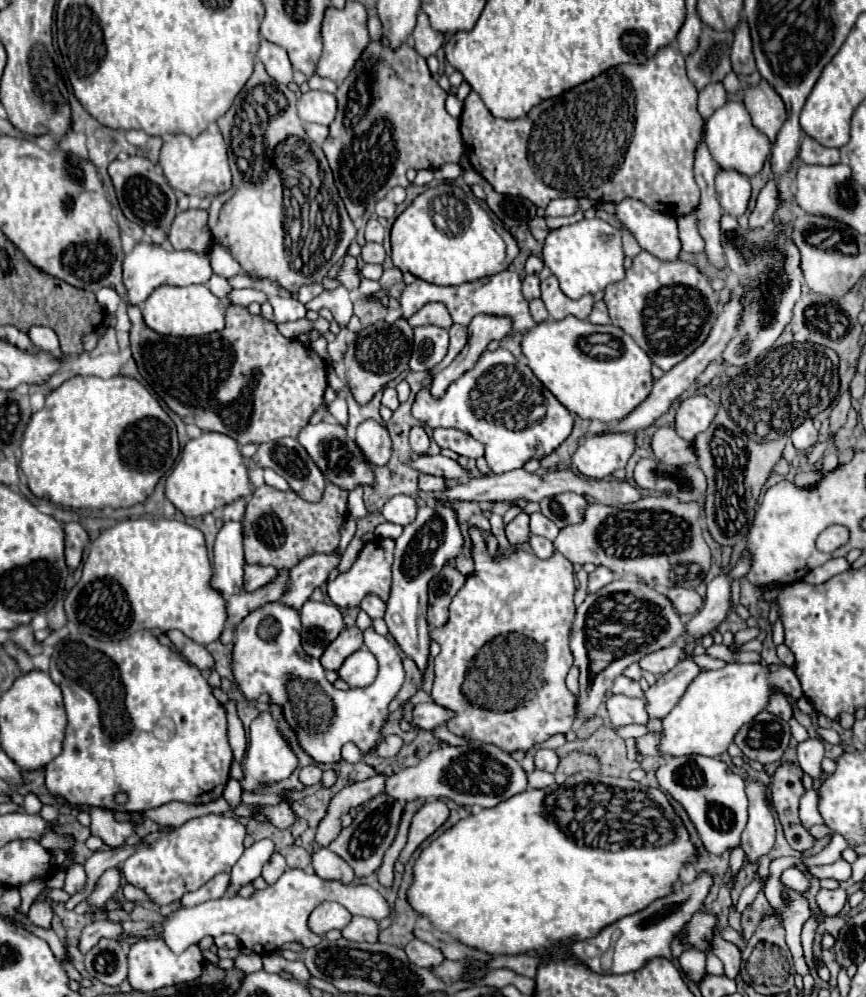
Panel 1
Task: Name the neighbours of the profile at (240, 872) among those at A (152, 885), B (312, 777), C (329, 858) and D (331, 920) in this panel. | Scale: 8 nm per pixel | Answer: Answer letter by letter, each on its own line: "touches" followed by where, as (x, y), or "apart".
A: touches (237, 860)
B: apart
C: apart
D: apart

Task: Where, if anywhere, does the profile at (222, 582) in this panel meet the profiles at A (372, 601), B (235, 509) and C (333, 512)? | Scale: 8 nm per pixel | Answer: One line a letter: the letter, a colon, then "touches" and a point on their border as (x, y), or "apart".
A: apart
B: touches (232, 520)
C: touches (243, 542)

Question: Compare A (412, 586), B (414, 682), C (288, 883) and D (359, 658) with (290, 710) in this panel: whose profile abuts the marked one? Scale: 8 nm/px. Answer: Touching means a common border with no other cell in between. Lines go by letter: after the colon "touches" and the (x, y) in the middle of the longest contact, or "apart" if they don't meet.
A: touches (396, 646)
B: touches (401, 686)
C: apart
D: touches (377, 672)

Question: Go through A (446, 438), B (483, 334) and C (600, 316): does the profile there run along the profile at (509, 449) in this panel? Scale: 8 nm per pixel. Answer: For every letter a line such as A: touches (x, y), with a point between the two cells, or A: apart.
A: touches (466, 434)
B: touches (455, 379)
C: apart

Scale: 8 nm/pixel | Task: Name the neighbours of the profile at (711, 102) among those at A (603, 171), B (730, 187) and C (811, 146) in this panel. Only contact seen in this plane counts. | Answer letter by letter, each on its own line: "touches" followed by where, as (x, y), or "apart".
A: touches (697, 108)
B: apart
C: apart

